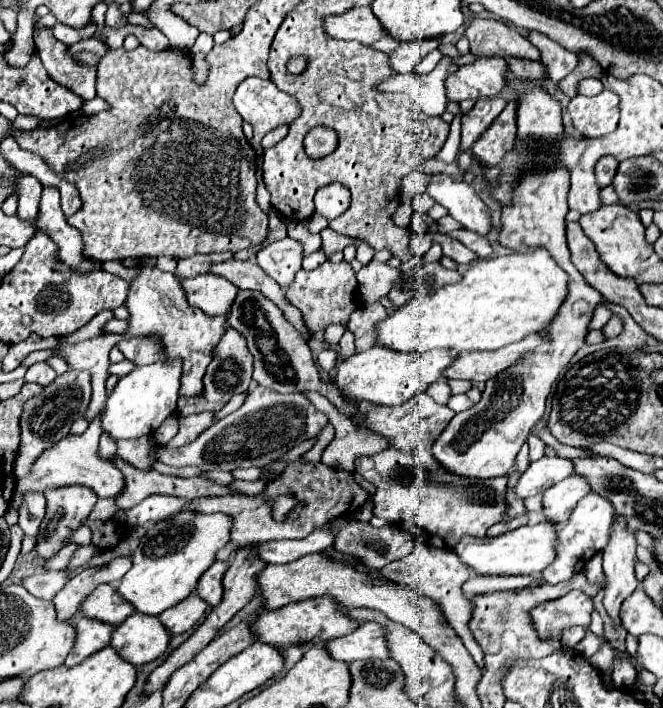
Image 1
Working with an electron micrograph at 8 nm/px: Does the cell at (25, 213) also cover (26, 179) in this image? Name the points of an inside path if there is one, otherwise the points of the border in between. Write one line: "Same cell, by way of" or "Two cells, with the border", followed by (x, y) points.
Same cell, by way of (26, 196)

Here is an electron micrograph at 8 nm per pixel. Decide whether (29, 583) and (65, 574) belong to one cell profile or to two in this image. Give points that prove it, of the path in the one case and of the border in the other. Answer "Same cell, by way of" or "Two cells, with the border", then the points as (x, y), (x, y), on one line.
Same cell, by way of (47, 578)

